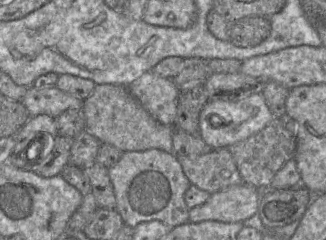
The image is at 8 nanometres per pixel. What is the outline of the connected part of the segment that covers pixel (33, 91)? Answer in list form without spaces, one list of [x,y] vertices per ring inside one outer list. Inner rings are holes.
[[[31,85],[21,103],[31,117],[46,114],[57,118],[67,109],[83,109],[83,101],[56,86],[38,89]]]

